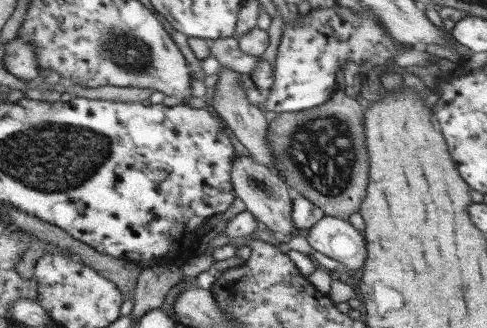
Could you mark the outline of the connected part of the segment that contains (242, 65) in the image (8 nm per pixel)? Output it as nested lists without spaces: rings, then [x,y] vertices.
[[[236,37],[214,40],[210,42],[210,45],[211,54],[218,59],[221,65],[240,71],[242,74],[254,73],[262,61],[261,57],[244,53]]]

